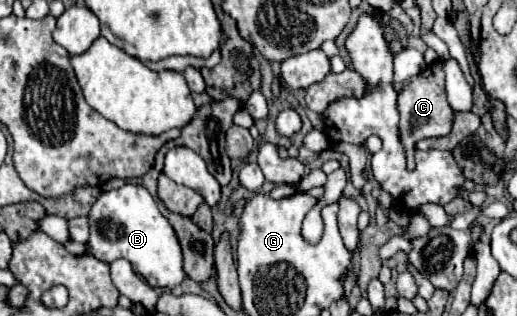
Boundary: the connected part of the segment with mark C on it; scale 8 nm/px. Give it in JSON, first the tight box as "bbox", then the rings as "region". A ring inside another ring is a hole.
{"bbox":[397,62,453,170],"region":[[[435,62],[431,66],[427,66],[419,76],[415,76],[407,88],[399,94],[397,98],[397,110],[399,110],[399,136],[401,136],[401,144],[407,156],[407,168],[413,170],[415,168],[415,144],[421,138],[427,136],[445,136],[451,130],[451,122],[453,122],[453,110],[449,108],[447,102],[447,94],[445,94],[445,74],[441,70],[441,62]]]}

